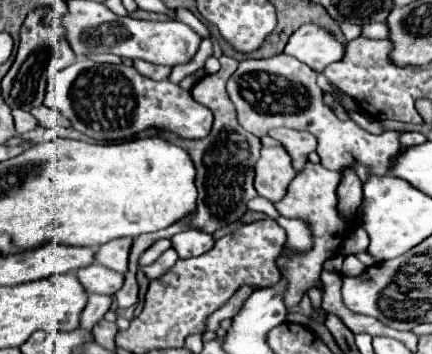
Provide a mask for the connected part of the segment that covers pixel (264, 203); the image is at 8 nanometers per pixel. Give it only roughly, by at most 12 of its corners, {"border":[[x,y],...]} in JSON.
{"border":[[264,197],[250,199],[248,209],[260,211],[272,217],[278,217],[268,199]]}

